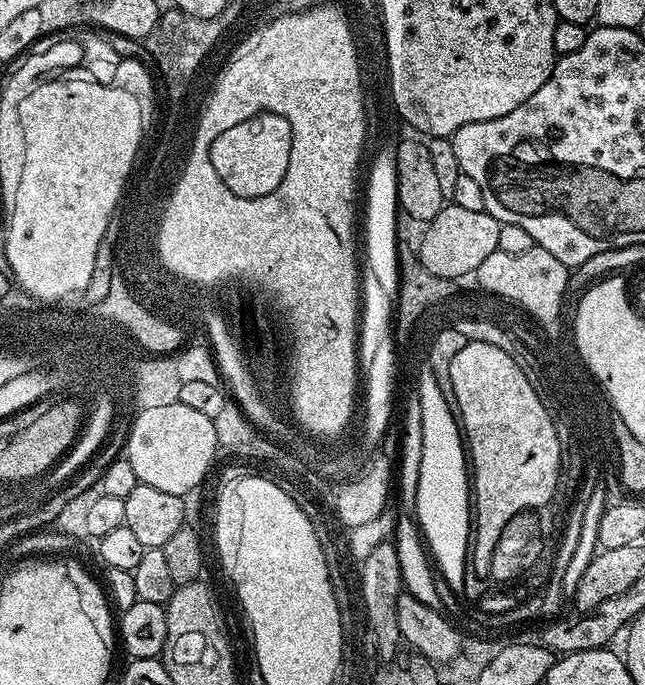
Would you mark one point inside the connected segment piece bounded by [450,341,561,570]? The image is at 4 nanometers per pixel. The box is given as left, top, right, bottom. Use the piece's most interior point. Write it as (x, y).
(514, 453)

